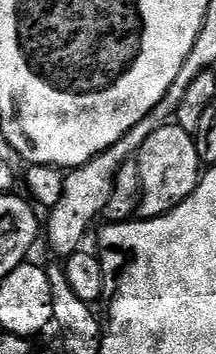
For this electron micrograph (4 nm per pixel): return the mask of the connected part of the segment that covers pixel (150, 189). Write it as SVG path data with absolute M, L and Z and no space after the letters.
M177 123L160 127L153 135L148 135L148 139L138 148L136 160L142 184L142 202L138 212L143 218L163 217L194 194L200 180L194 134L184 131Z

